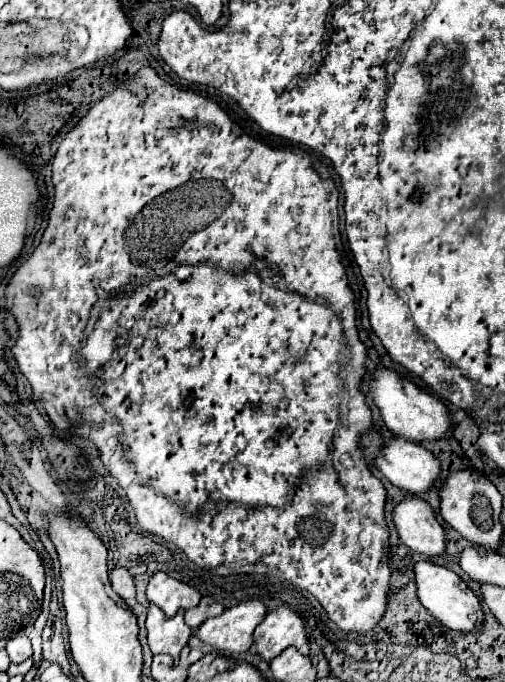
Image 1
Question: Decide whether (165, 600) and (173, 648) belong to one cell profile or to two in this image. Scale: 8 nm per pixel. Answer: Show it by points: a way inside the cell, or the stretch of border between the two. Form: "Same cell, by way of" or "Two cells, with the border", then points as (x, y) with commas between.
Two cells, with the border (150, 604), (159, 607), (168, 618), (174, 617), (179, 609), (184, 610)

